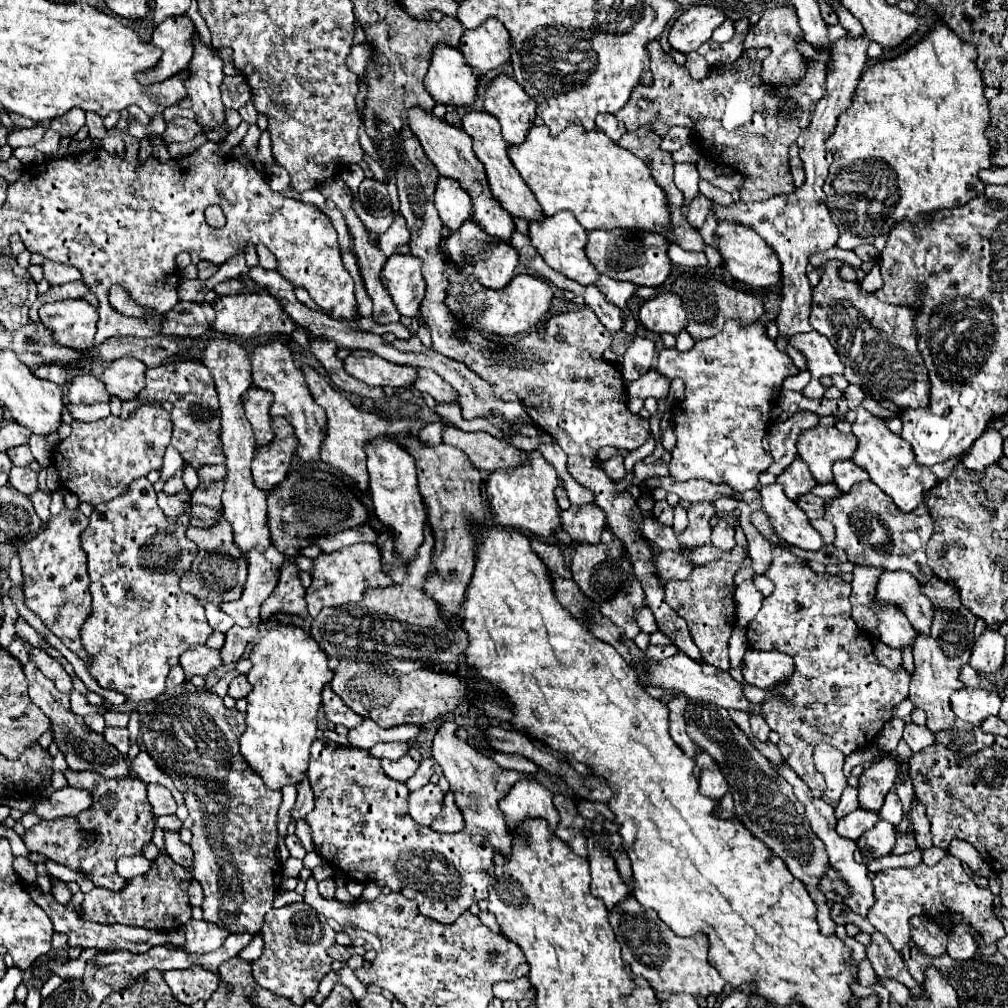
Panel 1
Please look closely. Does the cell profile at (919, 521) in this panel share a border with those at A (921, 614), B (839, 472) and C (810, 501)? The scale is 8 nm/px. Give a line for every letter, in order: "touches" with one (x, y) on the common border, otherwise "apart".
A: touches (905, 571)
B: touches (854, 486)
C: touches (824, 509)

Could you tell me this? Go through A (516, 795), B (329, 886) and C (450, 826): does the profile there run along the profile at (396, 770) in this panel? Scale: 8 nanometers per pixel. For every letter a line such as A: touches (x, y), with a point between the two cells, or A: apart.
A: apart
B: apart
C: apart

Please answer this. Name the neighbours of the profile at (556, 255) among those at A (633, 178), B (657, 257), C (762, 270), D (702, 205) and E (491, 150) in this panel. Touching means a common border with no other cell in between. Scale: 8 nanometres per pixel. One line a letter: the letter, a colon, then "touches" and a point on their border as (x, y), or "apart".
A: touches (573, 216)
B: touches (588, 258)
C: apart
D: apart
E: touches (537, 220)

